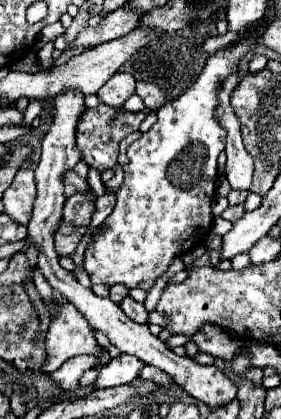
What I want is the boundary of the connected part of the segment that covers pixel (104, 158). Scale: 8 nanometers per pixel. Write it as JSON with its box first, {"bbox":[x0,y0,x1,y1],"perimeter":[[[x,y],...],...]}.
{"bbox":[76,104,146,172],"perimeter":[[[100,104],[96,108],[88,108],[76,126],[76,148],[82,156],[82,160],[98,170],[104,172],[108,168],[116,166],[116,158],[118,158],[118,144],[122,138],[126,138],[128,134],[136,132],[140,128],[140,124],[144,122],[146,112],[128,112],[124,108],[112,108],[106,104]]]}

